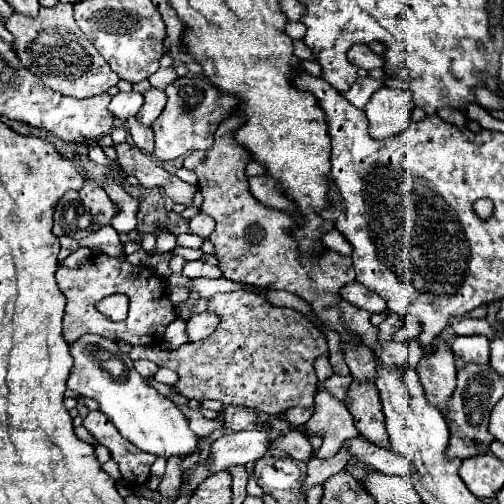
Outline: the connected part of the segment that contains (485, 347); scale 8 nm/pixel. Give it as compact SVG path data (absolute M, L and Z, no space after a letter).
M471 335L471 337L457 337L451 345L455 355L457 369L465 367L465 363L489 363L489 339L485 335Z

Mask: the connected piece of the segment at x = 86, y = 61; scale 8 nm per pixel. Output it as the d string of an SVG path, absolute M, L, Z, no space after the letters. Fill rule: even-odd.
M57 3L51 9L43 7L37 19L25 19L23 15L13 13L5 27L15 37L13 47L23 67L33 71L33 75L37 75L47 87L59 91L61 95L85 99L105 93L119 81L109 63L97 53L93 43L89 43L89 39L77 27L71 5Z

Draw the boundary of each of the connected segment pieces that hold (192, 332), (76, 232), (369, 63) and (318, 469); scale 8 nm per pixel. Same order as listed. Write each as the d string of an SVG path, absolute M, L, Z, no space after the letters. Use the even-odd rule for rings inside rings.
M205 311L205 313L193 315L193 317L187 321L187 329L185 329L185 333L187 333L189 341L201 341L201 339L209 337L209 335L215 331L217 323L219 323L217 315Z
M85 179L79 191L67 191L53 213L53 233L57 237L67 235L71 239L85 239L93 233L93 227L107 227L119 213L119 207L107 197L107 193L93 181Z
M353 45L347 51L347 57L349 57L349 61L353 65L357 65L361 69L367 69L367 71L383 65L383 57L381 55L375 55L367 45Z
M343 449L331 459L311 459L309 461L309 469L307 469L307 477L303 479L301 493L307 495L309 487L325 483L331 475L335 475L339 471L343 471ZM321 479L325 479L325 481L321 481Z

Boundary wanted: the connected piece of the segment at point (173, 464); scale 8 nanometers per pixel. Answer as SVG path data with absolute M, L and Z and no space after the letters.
M171 457L167 459L167 471L163 475L163 481L159 485L159 491L167 497L167 495L175 495L175 491L181 485L181 463L185 457Z

